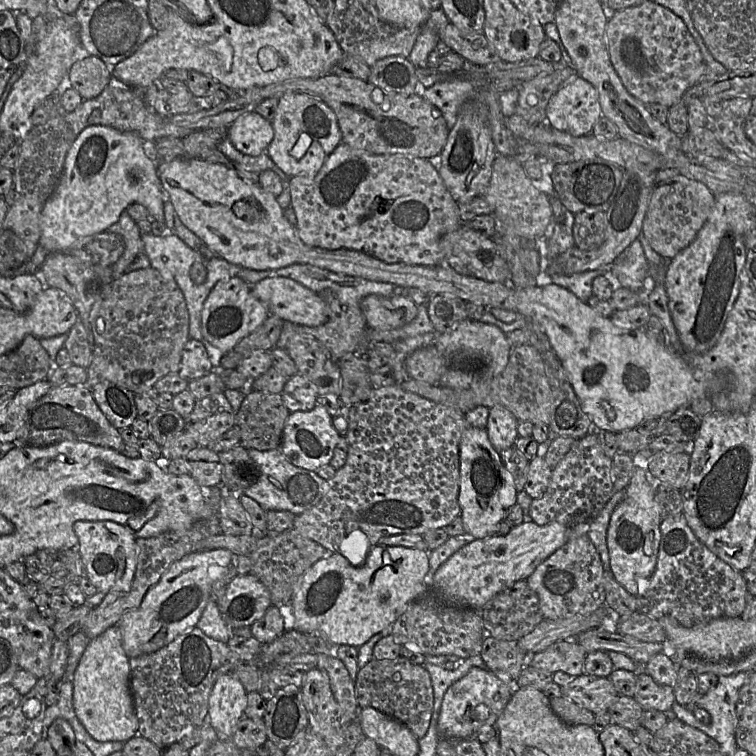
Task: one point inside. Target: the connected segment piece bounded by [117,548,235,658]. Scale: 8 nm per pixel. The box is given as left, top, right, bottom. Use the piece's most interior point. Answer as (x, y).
(174, 605)

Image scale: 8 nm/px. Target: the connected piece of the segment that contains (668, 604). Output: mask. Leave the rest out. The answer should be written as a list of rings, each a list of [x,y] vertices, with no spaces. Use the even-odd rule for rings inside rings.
[[[683,513],[663,518],[660,524],[661,541],[658,559],[648,587],[638,598],[638,611],[654,619],[669,617],[690,628],[713,619],[740,617],[746,607],[747,585],[741,572],[721,560],[695,536]]]

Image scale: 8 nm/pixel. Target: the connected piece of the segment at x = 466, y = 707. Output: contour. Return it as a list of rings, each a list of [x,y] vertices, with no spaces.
[[[472,667],[445,692],[438,718],[438,731],[446,738],[472,738],[485,726],[494,726],[515,692],[513,684],[501,680],[495,673]]]

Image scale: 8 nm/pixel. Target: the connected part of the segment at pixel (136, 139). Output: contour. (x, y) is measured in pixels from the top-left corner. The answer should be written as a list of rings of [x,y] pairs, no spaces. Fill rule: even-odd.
[[[100,125],[85,128],[69,148],[60,181],[41,211],[39,245],[50,253],[68,252],[82,239],[106,231],[118,222],[121,213],[128,206],[135,203],[146,207],[149,213],[147,220],[137,223],[140,232],[151,234],[155,220],[165,225],[164,204],[167,198],[158,175],[157,164],[145,154],[145,142],[134,132],[123,132]]]

